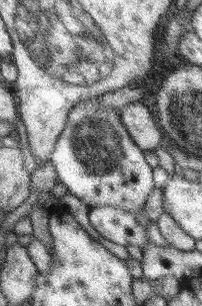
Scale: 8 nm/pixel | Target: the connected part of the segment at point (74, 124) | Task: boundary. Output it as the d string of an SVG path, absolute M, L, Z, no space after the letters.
M102 95L79 101L68 114L65 129L58 136L49 161L55 166L57 176L67 191L84 201L89 208L111 205L126 213L136 213L146 203L148 195L154 191L153 168L144 159L144 150L140 149L126 132L120 114L120 108L107 109L103 105Z

